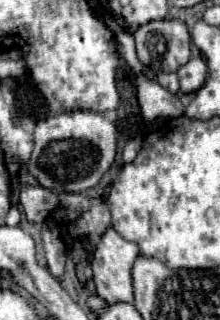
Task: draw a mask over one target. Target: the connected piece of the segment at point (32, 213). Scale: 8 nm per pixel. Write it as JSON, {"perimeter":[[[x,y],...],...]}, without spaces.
{"perimeter":[[[20,184],[18,186],[18,196],[20,204],[24,206],[26,218],[30,222],[44,222],[46,216],[58,208],[58,196],[42,186],[30,186],[30,184]]]}

